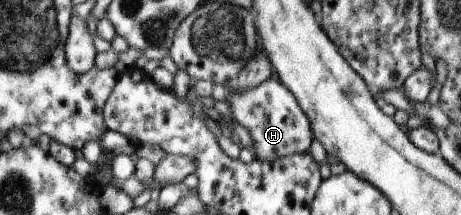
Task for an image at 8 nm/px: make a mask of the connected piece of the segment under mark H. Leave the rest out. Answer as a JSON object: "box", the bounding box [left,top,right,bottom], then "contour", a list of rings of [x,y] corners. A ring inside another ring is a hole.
{"box":[210,76,313,161],"contour":[[[275,76],[269,77],[244,93],[237,93],[234,88],[235,80],[233,79],[212,85],[210,96],[213,100],[224,101],[228,106],[231,106],[235,120],[249,133],[255,159],[272,161],[284,156],[308,153],[313,140],[309,121],[293,95]],[[226,87],[230,89],[229,95],[225,93]]]}

